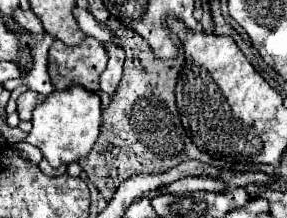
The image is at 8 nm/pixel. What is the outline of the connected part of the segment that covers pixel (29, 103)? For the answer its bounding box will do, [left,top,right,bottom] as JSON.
[17,91,43,121]

